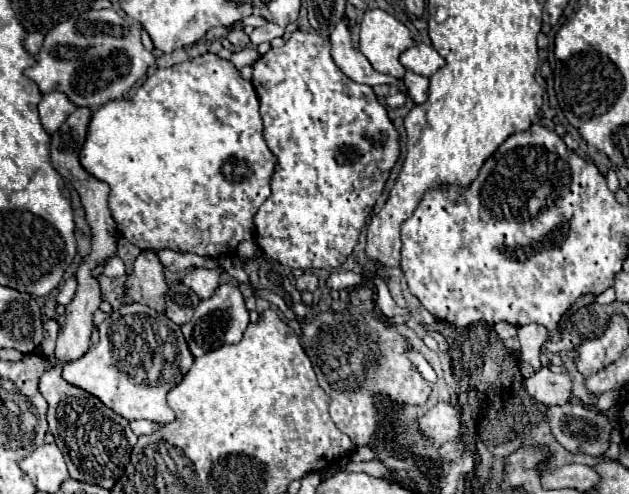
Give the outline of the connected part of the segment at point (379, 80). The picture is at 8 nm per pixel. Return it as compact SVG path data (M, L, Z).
M346 17L332 31L330 43L332 43L332 57L334 57L336 65L352 81L364 83L364 85L370 85L370 87L376 87L376 85L382 85L382 83L396 83L396 85L400 85L402 91L406 91L404 83L398 81L396 77L384 75L384 73L378 73L376 69L372 69L368 59L352 45L352 33L350 33L350 25L348 25Z

